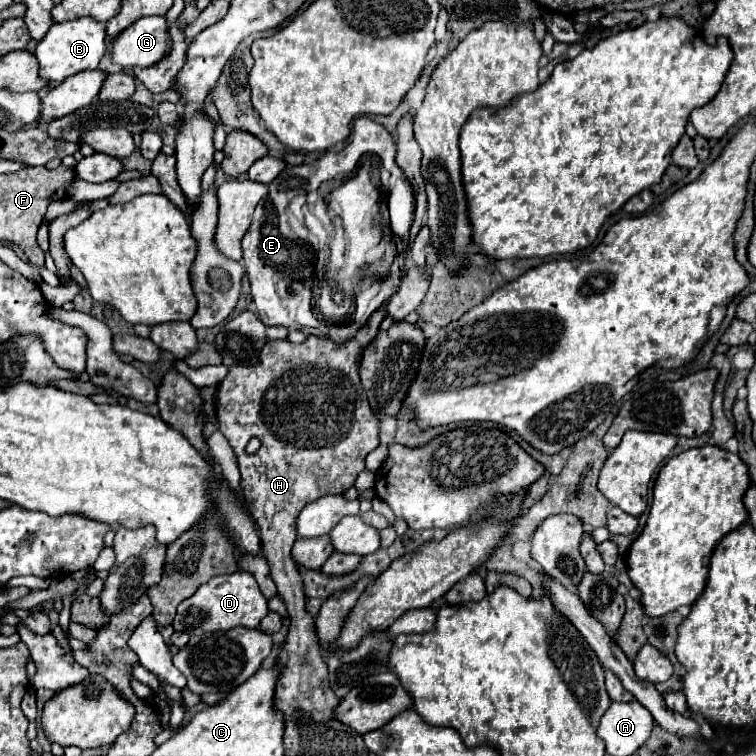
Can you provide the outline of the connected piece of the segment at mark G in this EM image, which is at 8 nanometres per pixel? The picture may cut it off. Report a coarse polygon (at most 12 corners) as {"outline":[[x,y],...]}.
{"outline":[[139,18],[107,46],[123,70],[171,54],[167,20]]}

